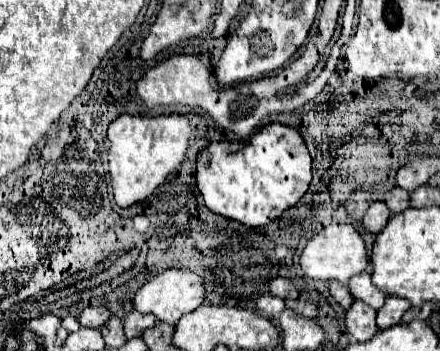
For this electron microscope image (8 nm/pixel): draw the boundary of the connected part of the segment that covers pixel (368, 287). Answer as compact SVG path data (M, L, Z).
M360 273L360 275L352 277L350 283L348 283L348 287L350 287L350 293L352 293L356 299L368 303L368 305L374 307L374 309L380 309L380 307L384 305L384 301L386 301L386 293L384 293L382 289L378 289L378 287L370 281L370 273Z

